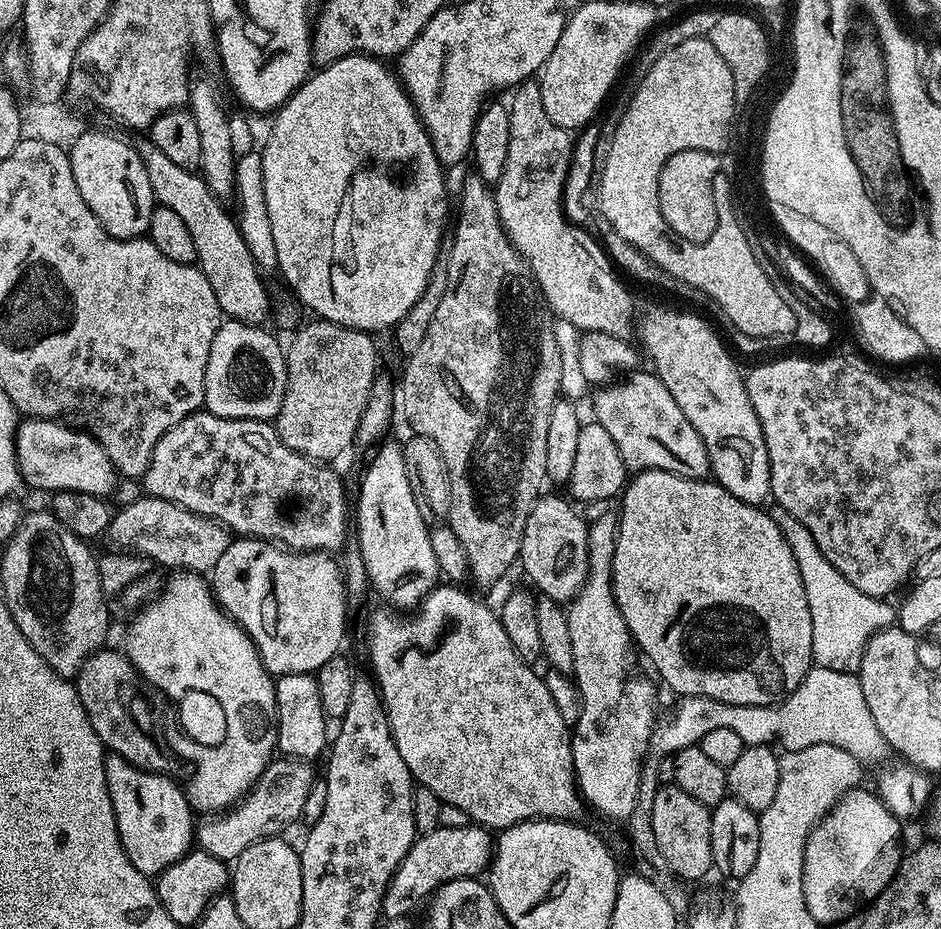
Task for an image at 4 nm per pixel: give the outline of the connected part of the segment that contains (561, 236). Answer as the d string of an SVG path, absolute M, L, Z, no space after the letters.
M529 78L516 85L511 89L510 96L510 151L506 154L506 166L502 166L502 178L498 178L494 185L498 218L506 230L508 240L515 246L521 260L528 265L553 317L561 316L566 323L580 328L581 333L609 332L612 336L627 337L628 331L634 328L631 294L624 289L623 282L619 280L621 277L614 271L604 249L597 246L595 238L564 215L564 186L570 175L573 133L550 122L546 109L542 107L542 90L535 79Z

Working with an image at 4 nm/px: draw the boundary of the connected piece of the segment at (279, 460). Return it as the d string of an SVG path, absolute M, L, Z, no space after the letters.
M201 410L182 418L182 422L178 422L178 426L170 426L170 430L166 430L166 434L162 434L162 438L158 438L158 446L154 446L154 454L150 458L150 466L146 470L146 474L142 478L142 485L144 484L143 491L147 495L157 496L166 502L174 502L199 516L218 520L228 529L229 533L235 534L237 537L252 536L256 540L271 540L293 552L322 551L332 554L335 553L335 548L336 551L343 549L350 536L350 496L344 493L344 484L340 481L339 474L332 468L335 467L325 466L315 460L307 460L302 454L290 450L290 446L286 446L282 442L282 438L278 438L275 427L269 421L222 418L215 416L210 411Z

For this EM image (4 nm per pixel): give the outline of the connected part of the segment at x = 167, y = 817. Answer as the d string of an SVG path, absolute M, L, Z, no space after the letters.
M105 755L104 769L106 770L106 786L110 790L110 802L114 806L114 818L118 838L122 842L122 850L126 850L126 858L138 869L143 876L155 878L169 868L178 858L182 858L194 844L194 813L188 804L185 789L180 788L168 777L168 774L147 772L135 768L126 758Z

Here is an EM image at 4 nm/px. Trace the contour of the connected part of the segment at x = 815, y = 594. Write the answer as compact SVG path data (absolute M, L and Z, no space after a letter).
M773 503L771 507L772 521L782 530L794 554L794 562L798 562L798 574L802 574L802 586L810 606L813 661L826 670L859 673L862 654L870 638L883 628L891 628L897 623L897 609L893 605L891 608L879 596L862 594L854 582L846 582L846 578L842 578L842 574L826 562L826 554L822 554L822 550L818 550L818 542L814 542L814 534L810 534L810 530L806 530L806 526L790 514L790 510L782 510L778 503Z

